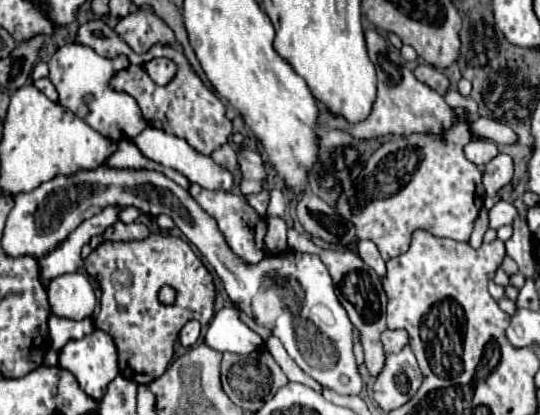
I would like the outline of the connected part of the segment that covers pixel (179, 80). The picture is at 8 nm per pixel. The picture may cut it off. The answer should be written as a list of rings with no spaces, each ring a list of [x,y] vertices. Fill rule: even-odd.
[[[93,20],[93,22],[87,22],[79,28],[79,38],[77,38],[79,44],[87,44],[91,46],[97,54],[101,54],[103,58],[117,58],[117,56],[127,56],[129,60],[129,66],[115,72],[113,78],[109,80],[109,86],[113,90],[119,90],[119,92],[127,92],[131,94],[139,108],[143,110],[143,116],[145,120],[155,126],[155,128],[161,128],[177,138],[183,138],[185,142],[189,142],[191,148],[195,148],[199,154],[203,156],[211,156],[211,152],[215,152],[217,148],[221,148],[229,136],[231,136],[231,122],[225,118],[225,106],[221,104],[221,100],[199,80],[199,76],[191,70],[187,58],[183,56],[183,52],[175,46],[153,46],[147,54],[135,54],[103,20]],[[97,32],[103,34],[103,38],[97,36]],[[153,58],[169,58],[177,64],[177,74],[173,76],[171,84],[167,86],[157,86],[147,70],[145,70],[145,64]]]

